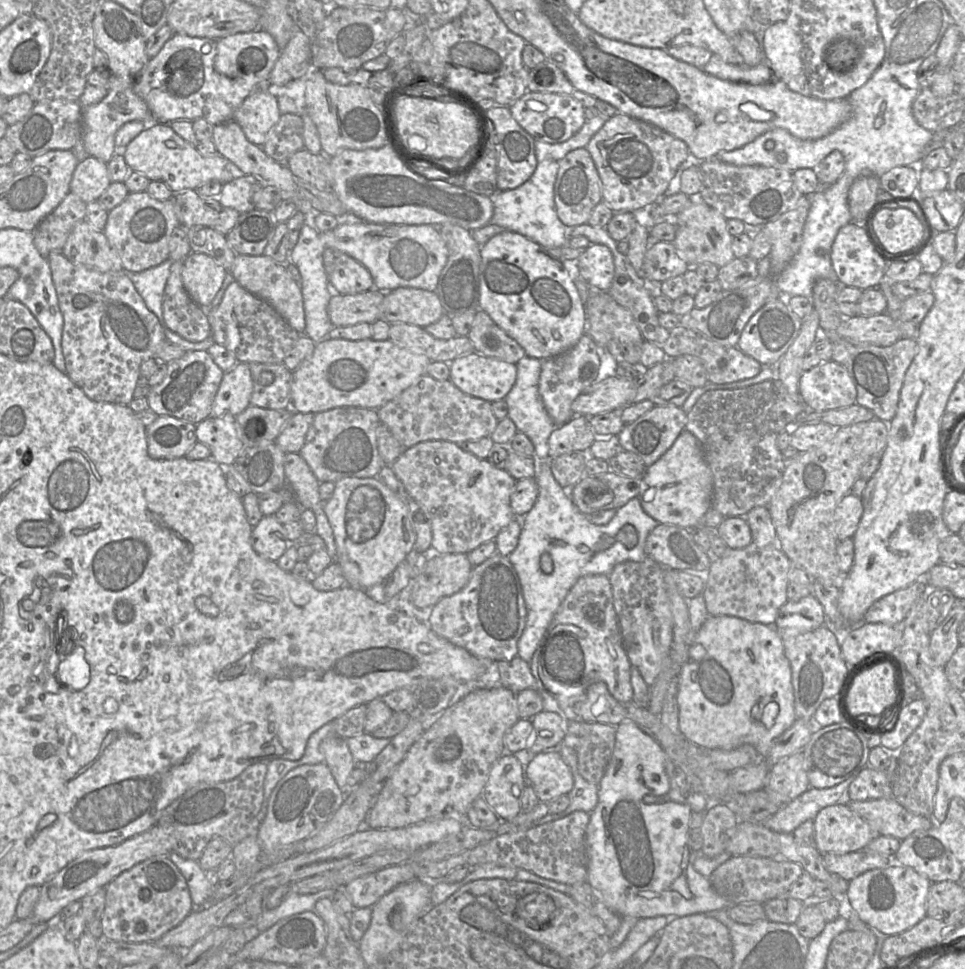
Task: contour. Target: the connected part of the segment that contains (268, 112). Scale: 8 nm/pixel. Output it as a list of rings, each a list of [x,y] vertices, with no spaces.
[[[256,89],[236,109],[232,119],[240,125],[246,138],[251,143],[262,147],[269,132],[278,123],[280,117],[278,97],[274,92],[269,92],[266,89]]]

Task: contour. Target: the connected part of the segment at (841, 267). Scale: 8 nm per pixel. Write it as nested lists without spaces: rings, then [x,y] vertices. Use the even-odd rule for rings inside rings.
[[[850,222],[840,228],[831,250],[831,262],[838,283],[860,290],[878,288],[885,278],[887,263],[880,257],[867,237],[861,224]]]

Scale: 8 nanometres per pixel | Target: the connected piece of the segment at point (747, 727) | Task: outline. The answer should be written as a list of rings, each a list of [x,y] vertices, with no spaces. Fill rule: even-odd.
[[[709,616],[689,647],[688,656],[680,669],[677,695],[682,735],[704,749],[732,750],[750,744],[765,758],[773,742],[797,720],[791,665],[776,628],[733,616]]]

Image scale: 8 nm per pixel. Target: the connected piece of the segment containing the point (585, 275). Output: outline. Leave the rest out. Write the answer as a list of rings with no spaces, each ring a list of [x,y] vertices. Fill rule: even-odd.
[[[590,244],[576,261],[580,277],[592,289],[608,291],[615,265],[611,250],[602,244]]]

